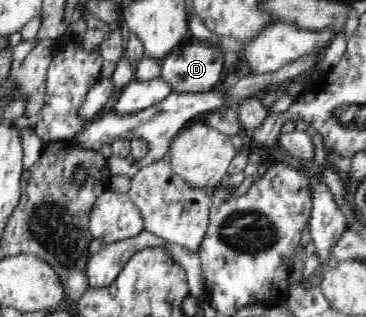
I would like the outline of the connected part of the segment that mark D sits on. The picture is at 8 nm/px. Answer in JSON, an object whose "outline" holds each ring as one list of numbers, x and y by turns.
{"outline":[[179,46,161,60,161,76,174,93,211,92,221,85,224,54,213,47]]}

